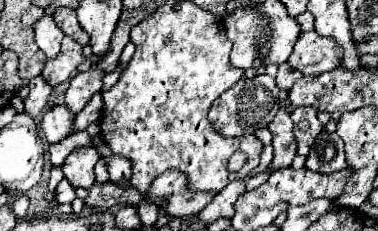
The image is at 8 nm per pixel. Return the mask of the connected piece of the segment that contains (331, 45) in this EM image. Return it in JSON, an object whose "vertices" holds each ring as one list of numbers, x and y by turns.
{"vertices":[[311,30,299,36,287,62,305,76,317,76,337,68,343,62,343,50,333,38,325,38]]}

